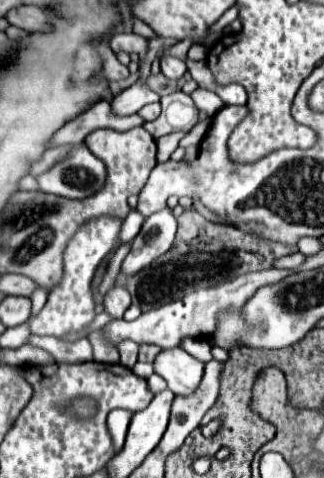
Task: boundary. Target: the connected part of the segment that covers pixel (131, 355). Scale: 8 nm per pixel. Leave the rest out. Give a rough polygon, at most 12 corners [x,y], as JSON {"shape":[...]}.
{"shape":[[125,339],[117,349],[121,363],[131,369],[137,363],[135,341]]}

